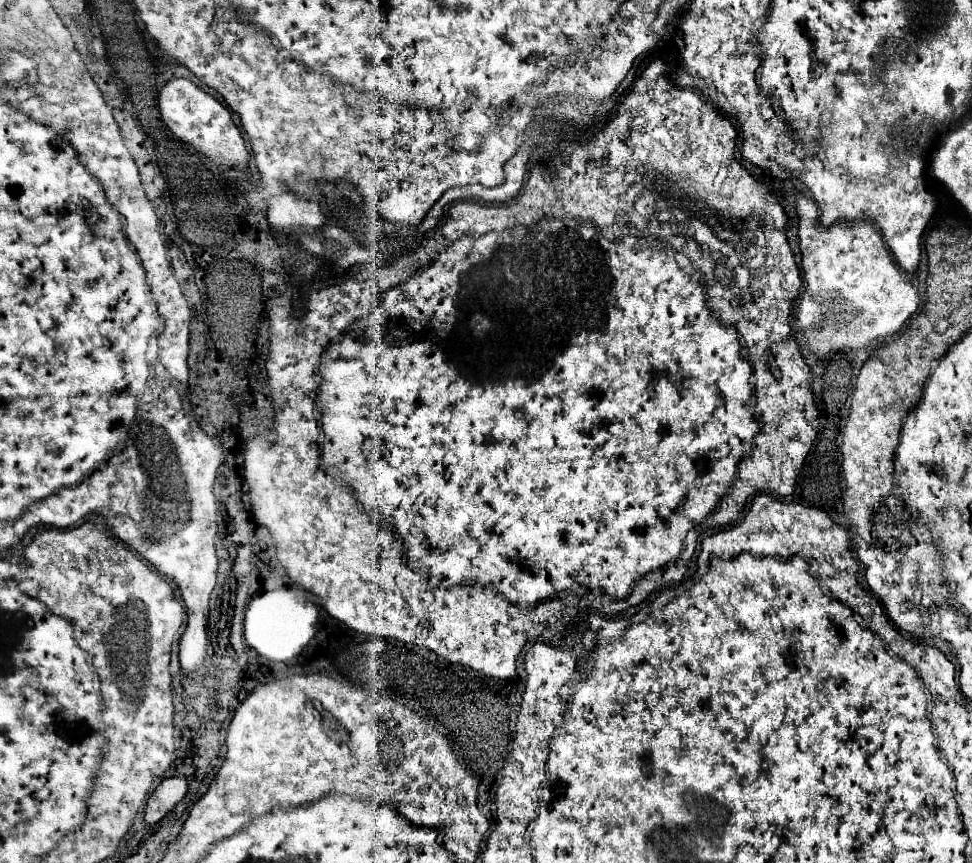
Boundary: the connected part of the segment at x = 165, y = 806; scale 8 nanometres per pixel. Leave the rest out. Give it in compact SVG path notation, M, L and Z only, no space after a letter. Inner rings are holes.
M173 776L163 780L147 800L145 822L147 824L159 822L167 812L175 808L177 802L183 800L183 796L187 794L187 788L189 788L189 778L185 776Z

